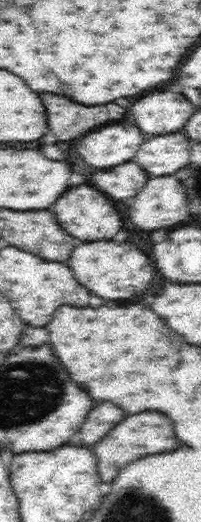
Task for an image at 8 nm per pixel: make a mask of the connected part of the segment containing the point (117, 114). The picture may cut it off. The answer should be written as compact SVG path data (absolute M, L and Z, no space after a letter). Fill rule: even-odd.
M41 94L41 100L47 110L47 126L61 142L83 136L99 126L123 118L125 114L125 108L117 106L115 102L101 106L83 106L55 94Z

